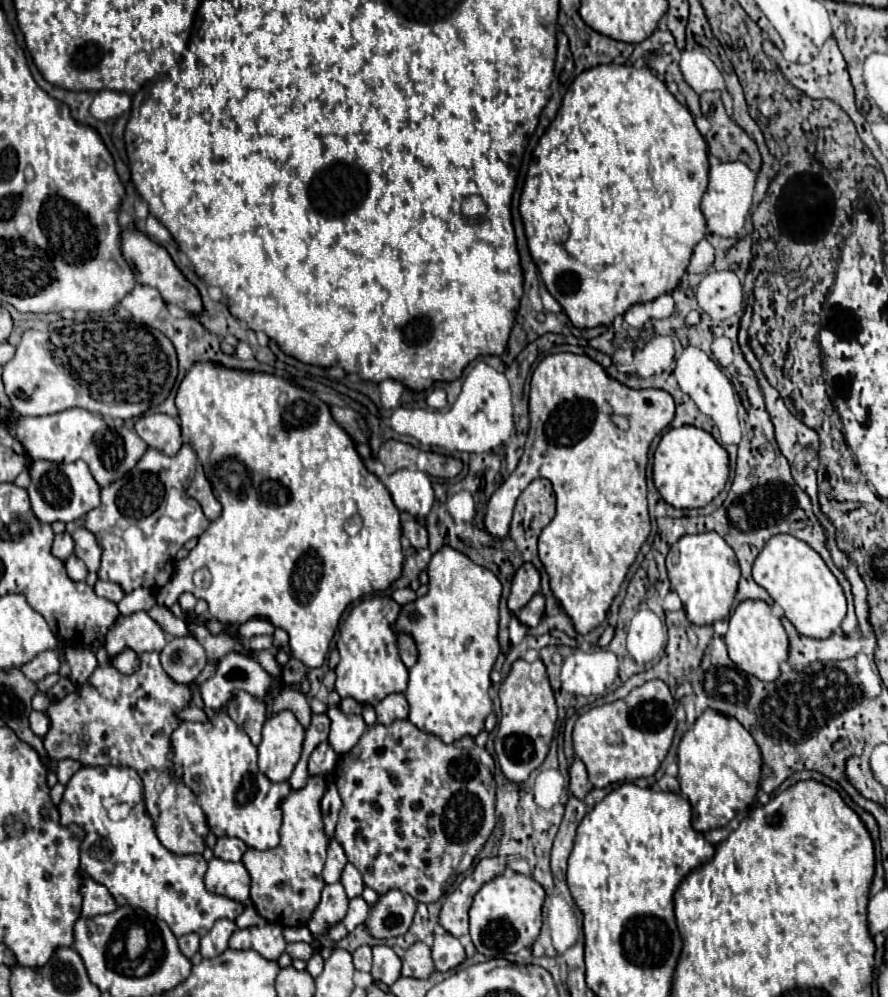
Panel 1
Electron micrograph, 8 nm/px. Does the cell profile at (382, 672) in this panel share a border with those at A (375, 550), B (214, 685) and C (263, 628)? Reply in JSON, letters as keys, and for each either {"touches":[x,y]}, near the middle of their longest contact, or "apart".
{"A":{"touches":[364,597]},"B":"apart","C":"apart"}

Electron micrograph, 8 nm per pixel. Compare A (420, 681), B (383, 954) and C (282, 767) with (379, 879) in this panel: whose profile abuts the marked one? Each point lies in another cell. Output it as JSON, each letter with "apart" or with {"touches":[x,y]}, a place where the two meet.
{"A":{"touches":[435,734]},"B":"apart","C":"apart"}

